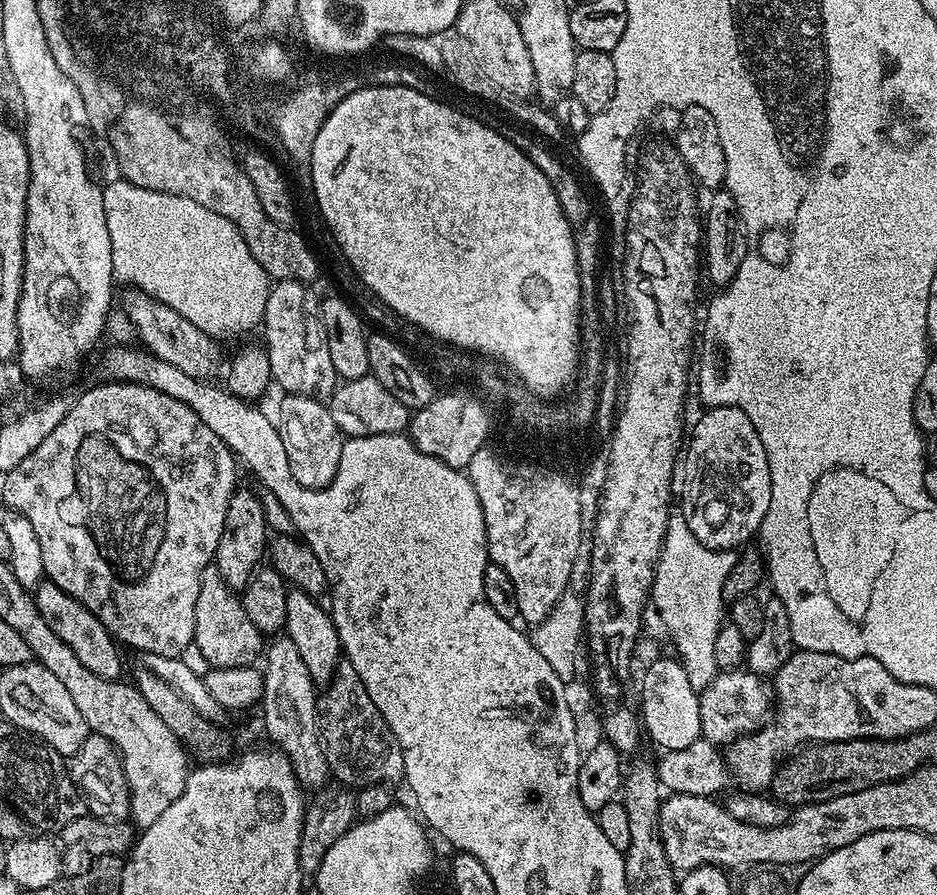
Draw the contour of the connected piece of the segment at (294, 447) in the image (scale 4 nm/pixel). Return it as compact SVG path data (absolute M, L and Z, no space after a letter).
M288 394L280 404L278 427L286 458L290 458L290 474L307 488L325 488L338 474L338 462L342 458L345 437L334 422L327 403L315 396Z

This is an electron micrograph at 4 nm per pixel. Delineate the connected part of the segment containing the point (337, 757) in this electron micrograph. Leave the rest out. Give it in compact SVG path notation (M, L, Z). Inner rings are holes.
M347 658L341 659L336 667L336 672L331 680L323 685L322 691L316 698L316 721L318 722L318 738L322 746L322 754L328 763L328 771L333 777L336 776L341 785L347 786L352 790L359 790L366 786L375 784L387 784L396 786L404 780L404 755L402 750L396 752L400 743L392 744L390 736L384 736L384 728L388 725L386 718L374 706L374 698L366 694L366 686L362 678L358 678L358 670Z

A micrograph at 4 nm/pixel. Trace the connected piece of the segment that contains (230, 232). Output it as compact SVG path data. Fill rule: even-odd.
M116 178L101 189L103 212L110 233L113 277L132 284L151 298L172 308L213 338L244 332L263 323L266 298L272 282L250 252L249 244L228 218L215 214L185 196L150 191Z

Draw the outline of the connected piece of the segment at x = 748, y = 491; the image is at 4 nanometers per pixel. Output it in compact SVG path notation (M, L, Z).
M708 408L705 416L697 422L692 428L692 437L687 437L686 451L682 456L682 472L684 468L684 496L688 499L688 508L686 515L688 525L694 534L694 538L705 542L720 542L716 540L748 540L757 535L760 530L760 524L766 518L766 510L770 506L770 466L768 465L768 455L762 446L762 438L758 438L758 430L754 430L754 422L746 418L746 414L737 408Z

